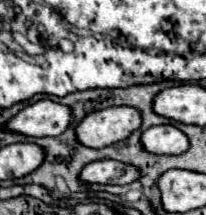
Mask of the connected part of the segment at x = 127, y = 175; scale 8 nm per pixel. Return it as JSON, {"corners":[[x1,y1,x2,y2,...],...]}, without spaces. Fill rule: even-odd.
{"corners":[[109,159,93,161,81,173,81,179,87,183,111,183,111,185,127,185,127,183,137,181,139,177,141,173,135,165,109,161]]}

